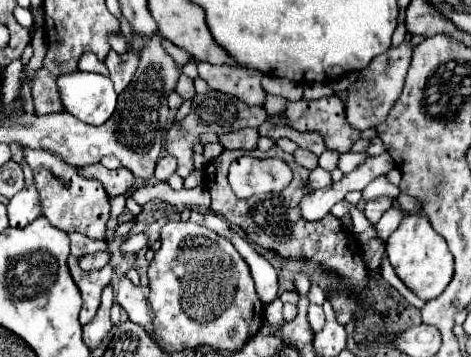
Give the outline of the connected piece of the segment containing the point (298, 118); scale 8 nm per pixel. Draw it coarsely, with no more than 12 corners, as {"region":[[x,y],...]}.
{"region":[[338,96],[290,102],[290,126],[324,136],[328,150],[348,152],[360,130]]}

